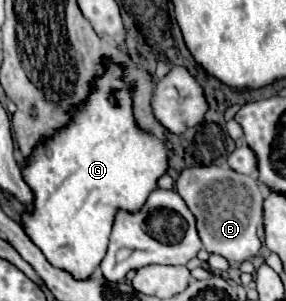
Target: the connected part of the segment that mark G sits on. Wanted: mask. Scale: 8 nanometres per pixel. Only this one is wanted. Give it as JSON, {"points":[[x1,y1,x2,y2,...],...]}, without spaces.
{"points":[[103,60,103,76,95,76,95,88,91,96,69,112,69,122,55,130,51,138,39,138,27,164,21,168,23,180,33,192,33,210,21,210,21,228,29,240,45,254,51,266,69,272,75,280,87,280,99,268,107,244,115,214,119,208,125,212,139,212,147,196,157,188,157,180,167,172,169,148,163,138,141,130,133,116,133,86,123,82,125,64]]}

